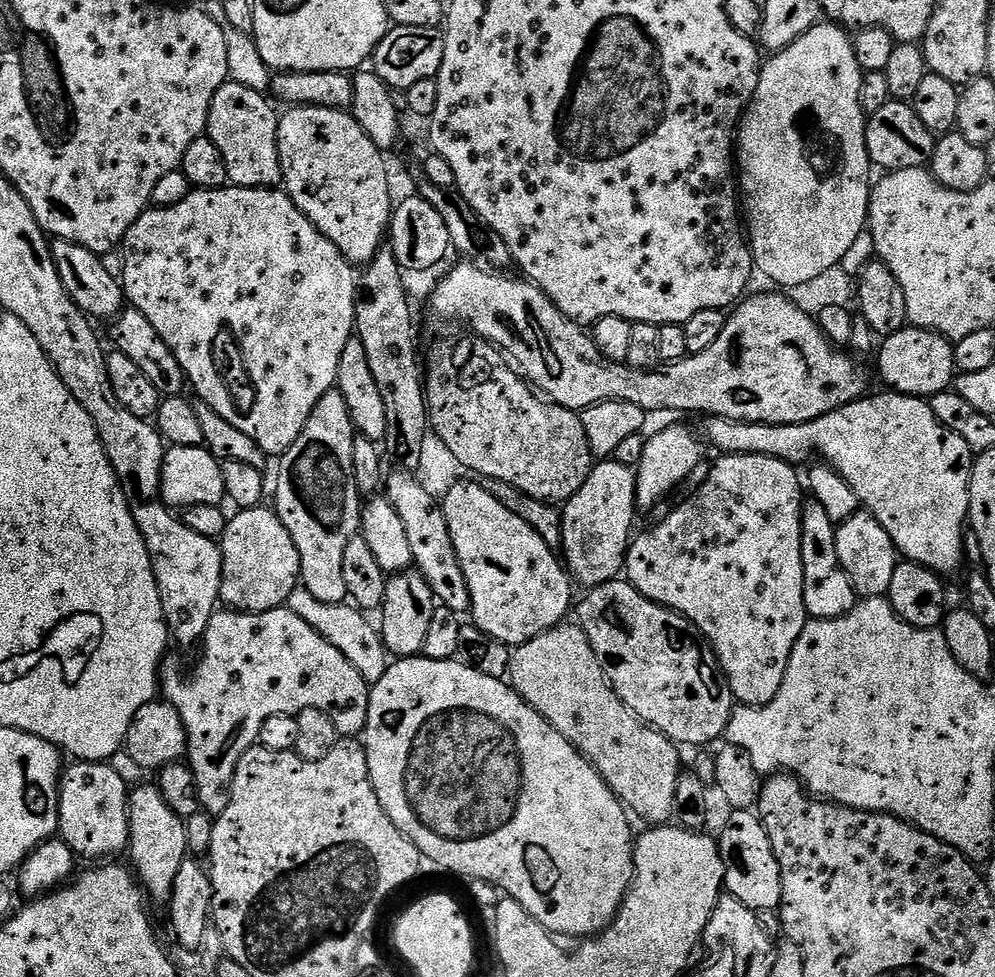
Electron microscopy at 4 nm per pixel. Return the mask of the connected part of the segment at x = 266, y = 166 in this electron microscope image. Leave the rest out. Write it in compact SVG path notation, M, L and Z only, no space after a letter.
M229 79L210 102L207 136L218 146L226 162L229 185L238 188L275 188L283 181L282 162L278 154L280 116L272 109L273 101L265 93L250 90Z

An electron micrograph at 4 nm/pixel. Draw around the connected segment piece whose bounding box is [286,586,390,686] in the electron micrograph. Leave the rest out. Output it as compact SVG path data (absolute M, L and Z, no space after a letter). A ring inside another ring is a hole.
M303 586L294 589L286 607L294 614L298 614L298 618L302 618L302 622L306 622L311 628L318 630L318 634L322 634L322 638L326 638L326 642L330 642L330 646L342 650L342 654L346 654L346 658L358 669L368 685L376 684L382 678L382 674L386 674L390 663L389 650L380 636L379 627L373 621L371 624L364 617L367 615L361 609L348 602L343 604L318 602L318 598L314 598L314 594L310 594L310 590L306 590Z

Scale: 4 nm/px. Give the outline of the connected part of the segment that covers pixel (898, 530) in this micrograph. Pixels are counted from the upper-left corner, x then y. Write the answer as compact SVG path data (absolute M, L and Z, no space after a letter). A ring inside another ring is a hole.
M891 390L881 393L881 396L868 394L849 404L841 404L825 416L805 424L763 424L731 420L725 416L708 416L702 436L720 454L777 456L793 466L807 465L817 452L820 455L817 457L829 464L850 486L850 490L858 494L866 511L882 522L882 530L890 534L897 553L905 561L918 563L937 574L956 572L964 560L964 532L966 536L974 454L964 439L958 438L956 428L941 420L937 409L932 409L927 399L901 396L899 392Z

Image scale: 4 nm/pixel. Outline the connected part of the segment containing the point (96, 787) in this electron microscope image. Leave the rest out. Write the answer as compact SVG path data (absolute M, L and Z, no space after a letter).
M81 760L65 767L60 781L60 831L63 840L77 857L116 858L128 843L128 794L130 784L108 762Z

